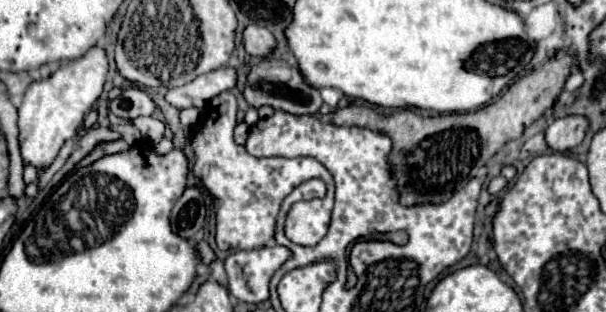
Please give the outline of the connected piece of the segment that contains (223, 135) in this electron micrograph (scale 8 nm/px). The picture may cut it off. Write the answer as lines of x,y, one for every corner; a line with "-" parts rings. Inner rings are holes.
223,93
219,97
225,97
225,101
221,101
215,109
217,117
211,117
211,109
205,111
201,125
197,127
197,131
193,133
189,147
193,149
195,155
195,163
193,163
193,175
203,183
203,187
211,193
213,197
213,205
215,205
215,219
217,219
217,233
215,233
215,241
217,247
221,251
227,249
259,249
265,245
265,241
269,241
269,237
275,231
275,217
277,211
281,207
281,201
303,181
317,177
323,179
327,185
327,193
335,191
335,183
331,173
313,157
295,157
295,159
285,159
285,157
267,157
267,159
257,159
253,155
247,153
245,147
237,145
233,141
233,129
237,125
237,99
231,93

